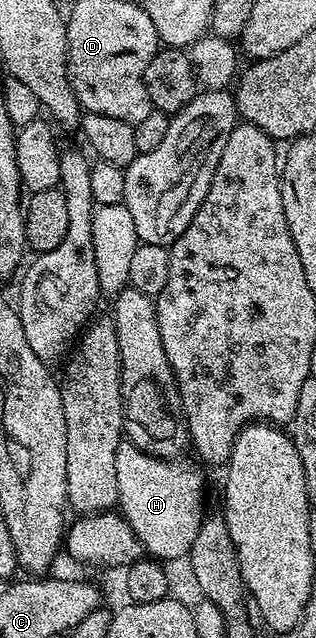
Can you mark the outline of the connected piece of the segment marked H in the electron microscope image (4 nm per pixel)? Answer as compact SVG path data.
M126 440L116 450L115 468L120 513L134 530L144 551L163 562L184 559L205 517L202 476L183 460L155 458L141 453Z

